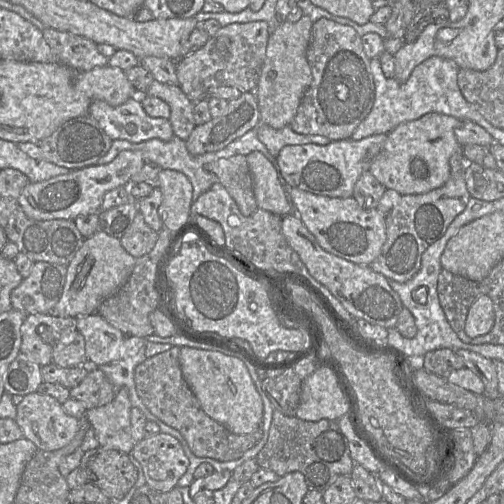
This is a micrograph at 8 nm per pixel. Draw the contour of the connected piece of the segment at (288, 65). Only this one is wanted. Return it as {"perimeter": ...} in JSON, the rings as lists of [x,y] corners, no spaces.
{"perimeter":[[[303,15],[297,22],[285,21],[271,32],[265,61],[254,91],[260,114],[260,124],[266,124],[273,129],[281,129],[289,126],[296,115],[298,106],[312,81],[312,73],[306,55],[312,24],[312,20]]]}

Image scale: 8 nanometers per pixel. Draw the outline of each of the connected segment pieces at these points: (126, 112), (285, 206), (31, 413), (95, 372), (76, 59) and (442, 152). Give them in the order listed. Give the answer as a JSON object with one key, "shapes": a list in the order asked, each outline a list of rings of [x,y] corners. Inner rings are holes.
{"shapes":[[[[140,95],[116,107],[102,100],[94,101],[89,107],[88,115],[98,122],[112,140],[140,143],[153,138],[169,141],[174,136],[168,119],[147,115]]],[[[258,151],[248,154],[246,159],[258,208],[280,217],[291,214],[292,206],[275,166]]],[[[37,392],[25,395],[17,405],[16,422],[21,428],[24,438],[33,442],[38,450],[55,451],[66,446],[81,427],[81,420],[68,415],[62,404],[50,395]]],[[[89,367],[82,382],[70,389],[70,397],[83,402],[86,409],[97,408],[114,400],[115,388],[98,367]]],[[[49,27],[44,28],[42,33],[53,55],[61,64],[82,71],[89,71],[96,67],[103,67],[109,64],[109,59],[98,51],[97,44],[86,37]]],[[[427,113],[422,117],[399,124],[387,134],[387,139],[384,143],[380,154],[372,161],[368,171],[387,189],[392,189],[403,195],[423,194],[431,190],[443,186],[450,177],[450,158],[456,152],[461,152],[462,146],[458,143],[455,137],[455,129],[461,125],[461,120],[452,116],[447,116],[440,113]]]]}

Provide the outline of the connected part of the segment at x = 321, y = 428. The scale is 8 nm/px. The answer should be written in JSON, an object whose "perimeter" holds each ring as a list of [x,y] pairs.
{"perimeter":[[[274,410],[267,442],[256,457],[259,468],[275,472],[279,477],[290,472],[300,472],[308,490],[325,491],[340,475],[350,475],[355,464],[350,456],[349,443],[336,421],[321,419],[305,421],[296,416],[286,416]]]}

